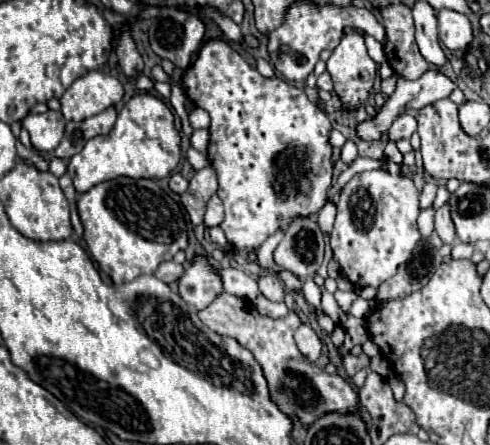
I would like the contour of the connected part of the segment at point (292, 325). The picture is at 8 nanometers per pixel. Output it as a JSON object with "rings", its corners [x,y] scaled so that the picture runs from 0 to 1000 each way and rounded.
{"rings":[[[447,658],[435,672],[435,681],[410,694],[402,708],[431,744],[439,744],[443,753],[463,753],[484,762],[500,784],[516,793],[545,852],[553,901],[582,933],[606,937],[622,964],[667,928],[729,928],[733,892],[720,879],[720,870],[696,843],[688,838],[671,843],[647,816],[622,807],[622,798],[614,798],[614,789],[606,784],[598,748],[614,730],[614,717],[602,699],[590,699],[586,712],[553,717],[529,708],[520,690],[512,690],[496,672],[484,672],[480,663],[467,658]]]}

